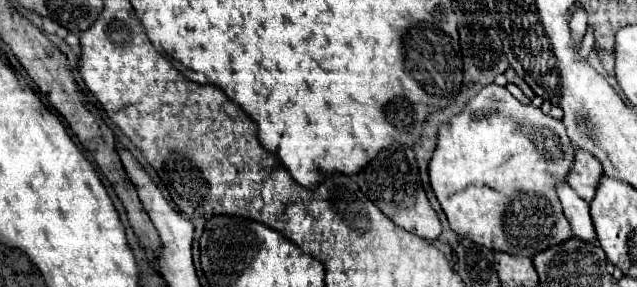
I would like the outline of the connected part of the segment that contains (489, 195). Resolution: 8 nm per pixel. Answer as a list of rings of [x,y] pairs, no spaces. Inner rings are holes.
[[[489,84],[459,116],[451,120],[451,124],[439,128],[437,150],[429,164],[429,180],[453,232],[493,252],[533,258],[535,254],[563,244],[573,236],[555,192],[557,180],[567,178],[573,160],[575,146],[571,144],[561,120],[543,114],[541,108],[521,104],[507,88]]]

